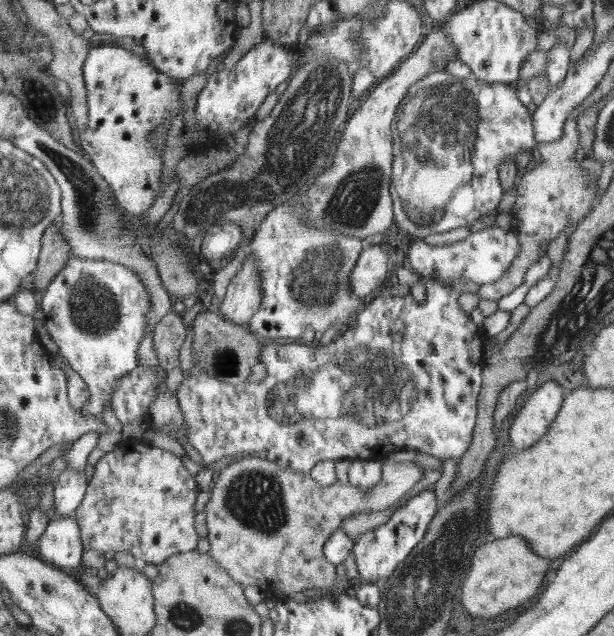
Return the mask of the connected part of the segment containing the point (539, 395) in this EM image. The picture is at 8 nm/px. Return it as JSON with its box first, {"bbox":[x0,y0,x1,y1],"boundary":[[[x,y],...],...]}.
{"bbox":[509,381,563,450],"boundary":[[[548,381],[529,395],[509,429],[510,440],[516,448],[527,450],[541,442],[562,410],[563,394],[561,384]]]}

